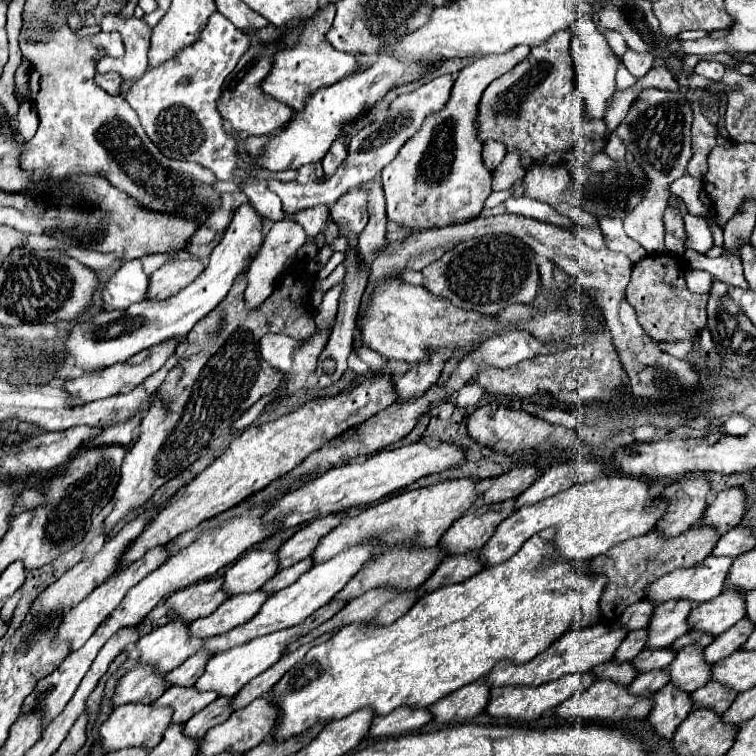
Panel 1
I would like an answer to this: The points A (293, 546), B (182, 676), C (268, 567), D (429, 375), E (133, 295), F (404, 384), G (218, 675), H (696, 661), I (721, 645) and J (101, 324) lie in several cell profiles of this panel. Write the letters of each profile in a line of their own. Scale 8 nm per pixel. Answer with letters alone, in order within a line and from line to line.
A
B
C
D F
E
G
H
I
J

